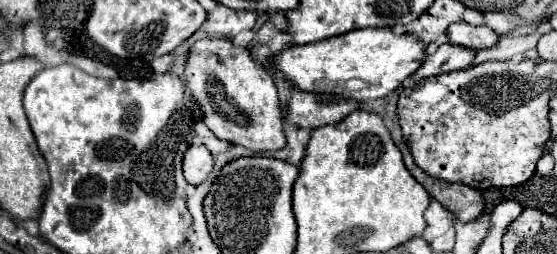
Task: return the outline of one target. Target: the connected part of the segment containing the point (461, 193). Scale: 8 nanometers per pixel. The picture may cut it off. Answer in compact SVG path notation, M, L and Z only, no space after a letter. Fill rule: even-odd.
M402 138L400 142L396 142L396 146L404 154L404 162L406 162L408 170L412 172L412 176L428 190L428 194L434 200L438 200L444 208L448 208L452 214L456 214L456 218L460 222L476 220L482 214L482 210L484 210L484 199L479 190L470 186L464 186L464 184L448 184L444 180L438 180L438 178L428 176L412 160L412 154L410 154L410 148L408 148L406 138Z

